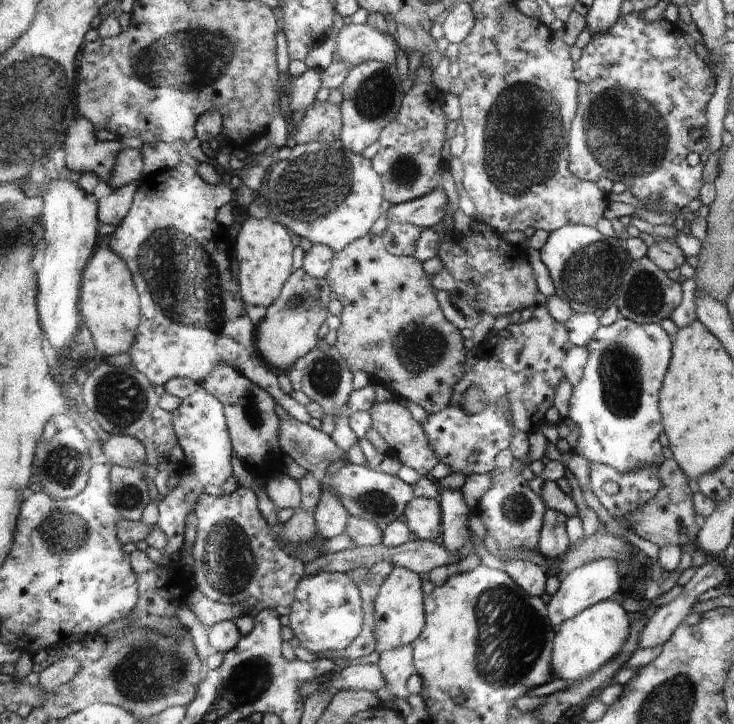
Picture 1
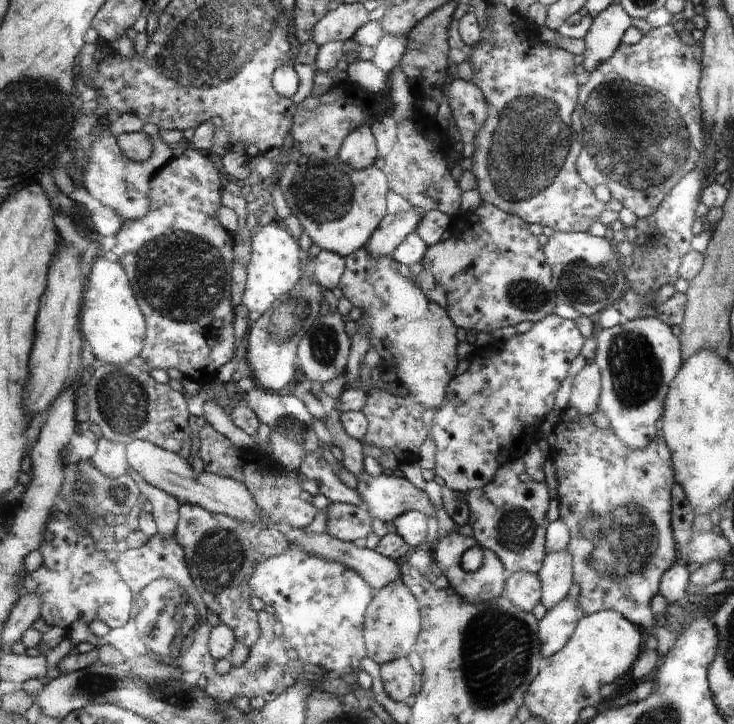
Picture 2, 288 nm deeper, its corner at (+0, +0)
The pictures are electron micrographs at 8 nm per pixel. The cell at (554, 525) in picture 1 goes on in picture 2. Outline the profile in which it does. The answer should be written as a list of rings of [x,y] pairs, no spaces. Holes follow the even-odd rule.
[[[567,548],[559,552],[547,552],[537,576],[541,582],[541,604],[549,610],[567,596],[567,590],[573,582],[571,552]]]

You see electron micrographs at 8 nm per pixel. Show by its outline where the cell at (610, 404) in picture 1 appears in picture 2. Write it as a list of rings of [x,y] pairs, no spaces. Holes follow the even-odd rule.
[[[639,318],[621,322],[609,330],[597,330],[593,362],[601,374],[601,392],[597,410],[607,422],[609,430],[621,440],[625,450],[645,450],[655,436],[655,422],[663,416],[663,396],[667,386],[681,370],[679,342],[659,318]]]

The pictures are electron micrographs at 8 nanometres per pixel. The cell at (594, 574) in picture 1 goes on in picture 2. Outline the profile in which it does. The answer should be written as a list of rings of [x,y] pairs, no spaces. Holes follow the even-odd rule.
[[[565,596],[561,602],[557,602],[553,608],[549,608],[545,612],[545,616],[539,620],[539,638],[543,642],[541,648],[541,656],[543,660],[553,656],[555,652],[559,652],[575,634],[577,622],[581,612],[581,602],[571,600],[569,596]]]

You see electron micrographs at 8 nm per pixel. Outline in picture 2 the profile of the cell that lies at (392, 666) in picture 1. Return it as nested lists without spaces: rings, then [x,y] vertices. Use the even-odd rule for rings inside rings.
[[[397,658],[393,662],[381,664],[381,684],[391,700],[403,702],[413,688],[413,670],[407,658]]]

